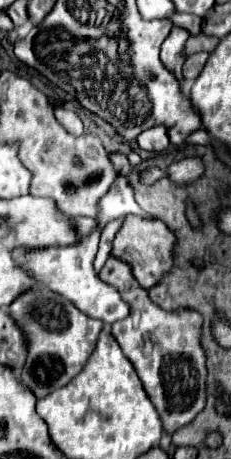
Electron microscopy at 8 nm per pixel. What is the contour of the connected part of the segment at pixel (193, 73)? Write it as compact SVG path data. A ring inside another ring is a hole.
M203 51L203 53L195 53L195 55L191 55L191 57L185 59L185 63L183 63L183 79L185 79L185 85L183 87L185 87L185 91L193 85L193 81L201 73L207 57L209 57L209 53Z

